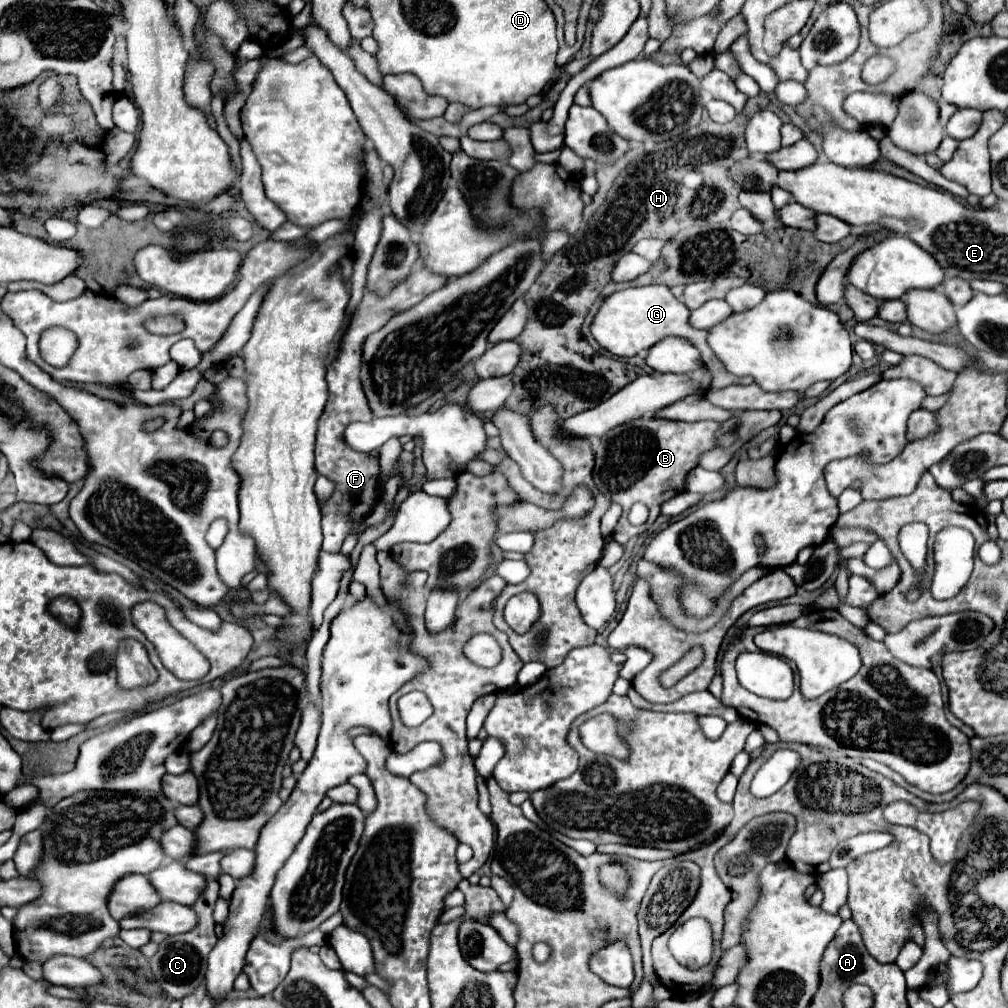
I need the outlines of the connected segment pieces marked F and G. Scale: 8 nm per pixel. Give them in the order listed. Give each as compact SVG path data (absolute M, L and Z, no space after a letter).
M415 268L409 278L391 292L391 296L375 296L367 292L357 306L353 320L349 322L345 334L341 336L339 350L335 360L327 362L327 384L329 384L329 400L325 404L323 416L319 418L319 430L317 430L317 442L315 442L315 470L329 480L335 482L335 492L333 496L325 502L323 506L323 548L327 552L339 552L343 540L347 538L349 532L357 530L363 532L363 522L369 516L377 496L379 496L379 460L369 458L363 452L351 450L345 440L343 440L343 428L351 422L369 422L373 418L371 408L367 404L367 398L361 388L359 380L359 368L361 368L361 358L363 358L363 342L367 340L369 334L375 330L383 328L389 318L393 318L397 312L403 312L415 304L419 304L425 296L431 292L443 288L451 278L435 274L427 268Z
M655 284L655 286L643 286L643 288L627 288L627 290L615 292L603 300L603 304L591 324L591 334L605 350L609 350L611 354L617 354L617 356L635 356L643 350L649 350L651 346L655 346L659 340L663 340L667 336L687 338L691 344L695 344L695 348L699 348L701 360L711 372L709 390L719 390L719 388L725 388L731 384L751 384L753 382L751 378L731 376L723 368L723 364L719 364L719 360L715 360L715 354L711 352L711 348L707 348L707 330L691 328L689 314L691 312L687 310L687 306L683 302L679 302L667 286Z

